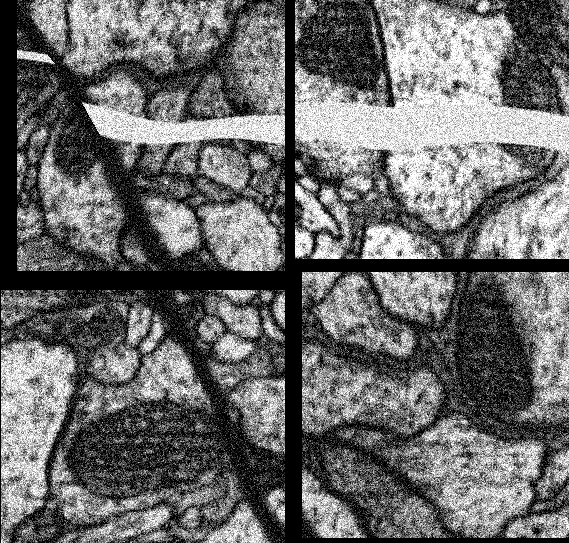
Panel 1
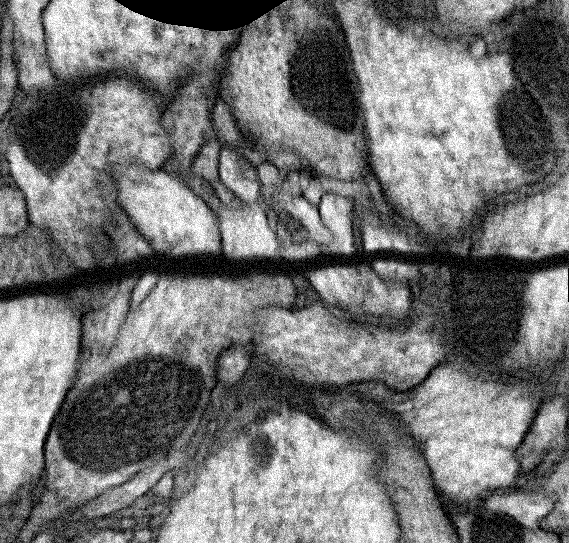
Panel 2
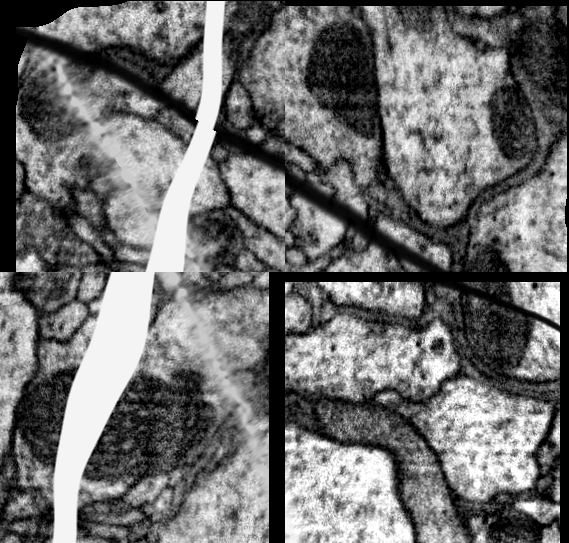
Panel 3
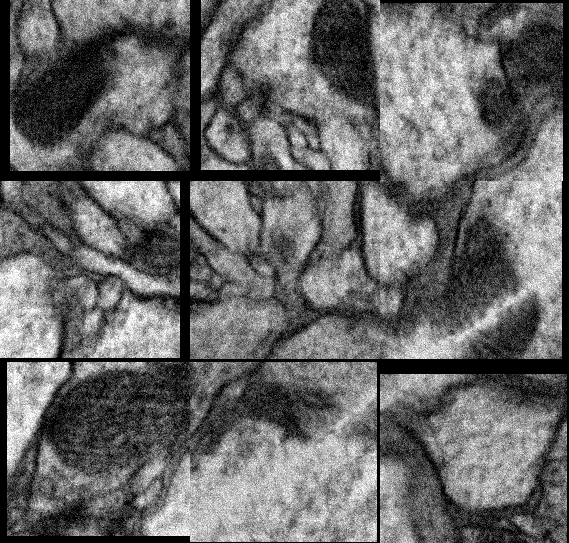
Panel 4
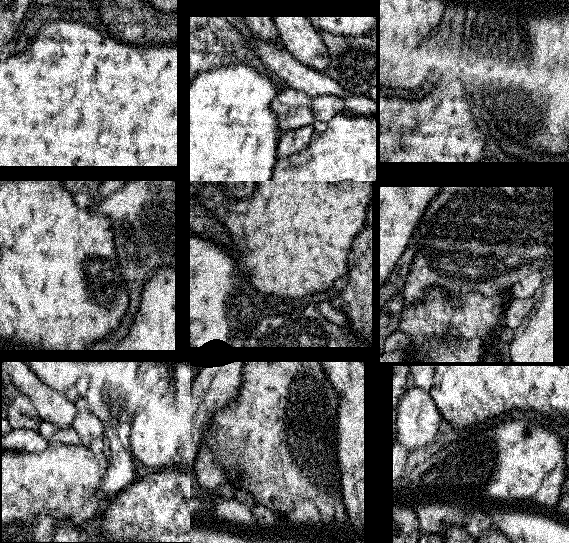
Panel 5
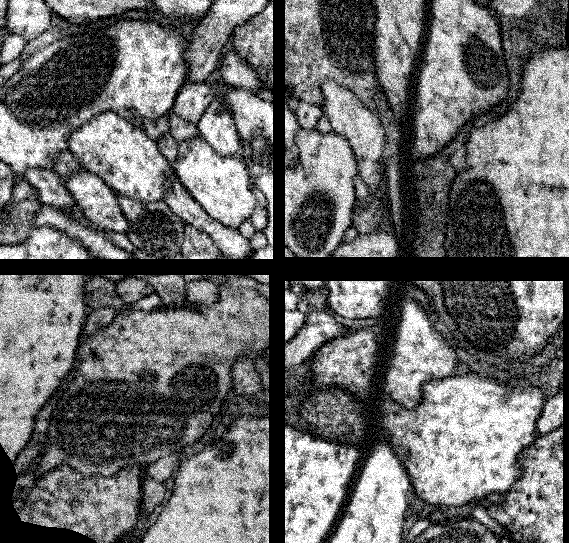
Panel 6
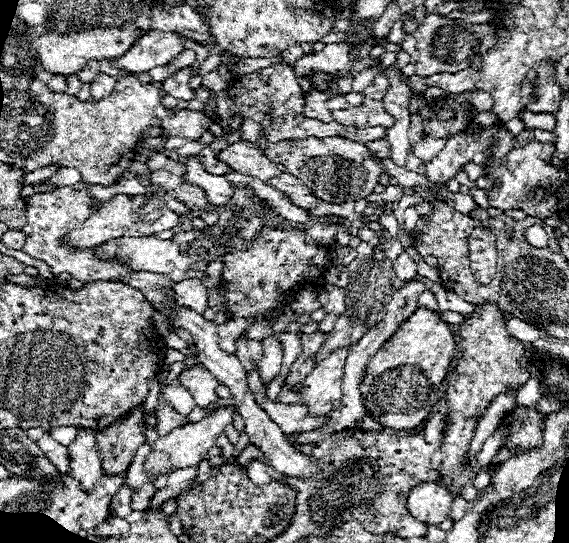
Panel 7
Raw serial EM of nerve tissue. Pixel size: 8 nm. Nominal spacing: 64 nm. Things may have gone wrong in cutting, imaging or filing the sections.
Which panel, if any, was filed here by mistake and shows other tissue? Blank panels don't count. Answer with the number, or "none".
7

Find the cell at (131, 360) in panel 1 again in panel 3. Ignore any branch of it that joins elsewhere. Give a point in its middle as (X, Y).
(61, 324)

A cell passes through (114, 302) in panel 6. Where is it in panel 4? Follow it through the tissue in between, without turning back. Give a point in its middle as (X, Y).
(80, 294)

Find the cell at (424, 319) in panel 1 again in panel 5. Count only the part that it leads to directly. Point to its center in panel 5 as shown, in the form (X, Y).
(399, 11)

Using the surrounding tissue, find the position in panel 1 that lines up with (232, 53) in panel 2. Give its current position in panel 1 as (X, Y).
(238, 18)

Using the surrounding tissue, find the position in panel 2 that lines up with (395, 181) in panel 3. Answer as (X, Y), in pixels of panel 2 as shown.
(378, 176)

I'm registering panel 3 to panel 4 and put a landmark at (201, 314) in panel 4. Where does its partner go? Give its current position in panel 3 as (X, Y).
(207, 303)

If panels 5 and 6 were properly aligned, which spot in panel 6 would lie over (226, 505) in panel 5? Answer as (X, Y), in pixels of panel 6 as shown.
(249, 110)

